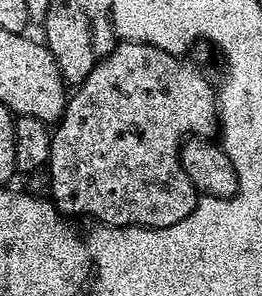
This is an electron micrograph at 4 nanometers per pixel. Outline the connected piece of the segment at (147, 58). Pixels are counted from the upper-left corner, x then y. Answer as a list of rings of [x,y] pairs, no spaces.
[[[124,40],[116,43],[108,56],[85,78],[74,91],[70,93],[67,101],[67,108],[63,112],[62,118],[54,125],[51,134],[51,153],[47,159],[46,171],[51,171],[51,193],[50,199],[56,208],[68,218],[75,216],[92,216],[95,222],[103,226],[112,228],[164,228],[173,226],[173,222],[181,222],[181,218],[191,218],[192,212],[197,208],[197,193],[193,182],[189,182],[189,174],[181,166],[179,150],[183,146],[184,140],[188,138],[211,138],[216,135],[219,122],[217,111],[217,88],[213,83],[207,81],[207,76],[199,68],[194,68],[187,61],[187,58],[180,58],[161,50],[157,46],[148,44],[138,44],[132,40]]]

